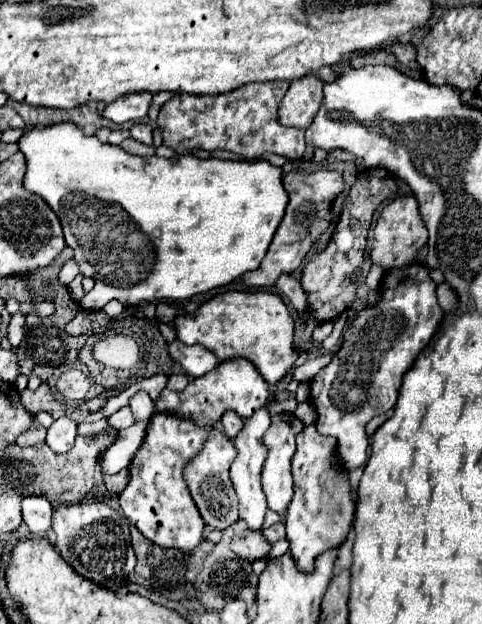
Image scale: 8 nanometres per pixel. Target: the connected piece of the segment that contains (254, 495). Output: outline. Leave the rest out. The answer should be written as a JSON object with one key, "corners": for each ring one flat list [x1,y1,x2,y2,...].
{"corners":[[263,406,251,418,243,420,243,428,241,428,239,436,233,438,237,458,231,464,231,480,233,480,235,492,239,496,239,516,247,522,247,526,251,530,261,530,263,516,265,516,265,510,267,510,267,500,265,500,265,494,261,490,259,476,261,476,261,466,263,466,263,460,265,460,265,452,267,452,267,448,263,444,263,434,269,428,269,420,271,420,269,408]]}

